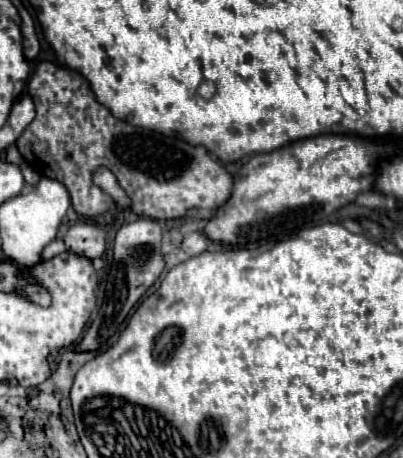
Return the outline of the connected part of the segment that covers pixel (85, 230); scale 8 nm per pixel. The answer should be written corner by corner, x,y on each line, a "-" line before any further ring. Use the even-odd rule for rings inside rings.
79,223
67,229
63,241
67,251
85,255
87,259
95,259
95,257
101,257
105,251
105,229

